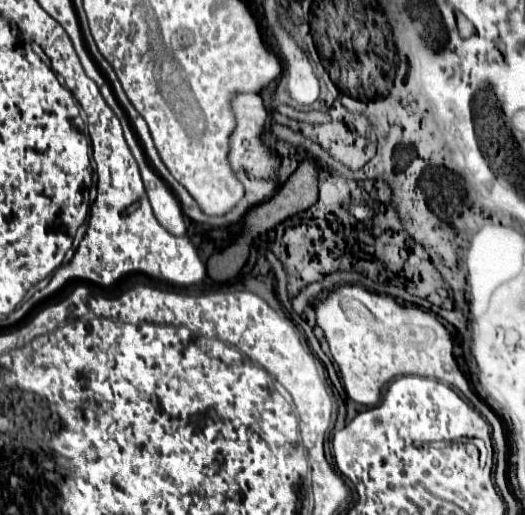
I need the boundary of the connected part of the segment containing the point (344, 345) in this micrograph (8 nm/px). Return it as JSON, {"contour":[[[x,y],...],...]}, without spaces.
{"contour":[[[341,285],[315,303],[315,319],[339,365],[345,391],[355,403],[375,407],[387,383],[403,375],[421,375],[437,381],[447,379],[483,415],[495,415],[471,389],[469,379],[459,369],[453,357],[453,335],[435,313],[419,309],[417,305],[399,303],[391,295],[371,293],[361,285]]]}

